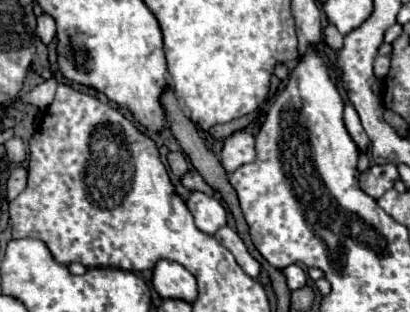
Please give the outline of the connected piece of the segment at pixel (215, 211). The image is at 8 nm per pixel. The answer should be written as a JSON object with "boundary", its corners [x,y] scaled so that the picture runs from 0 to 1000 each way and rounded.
{"boundary":[[[466,612],[461,638],[451,651],[456,651],[466,689],[476,696],[476,721],[495,747],[520,753],[534,728],[544,728],[554,715],[554,683],[549,683],[544,657],[529,638],[510,631],[490,612]]]}

